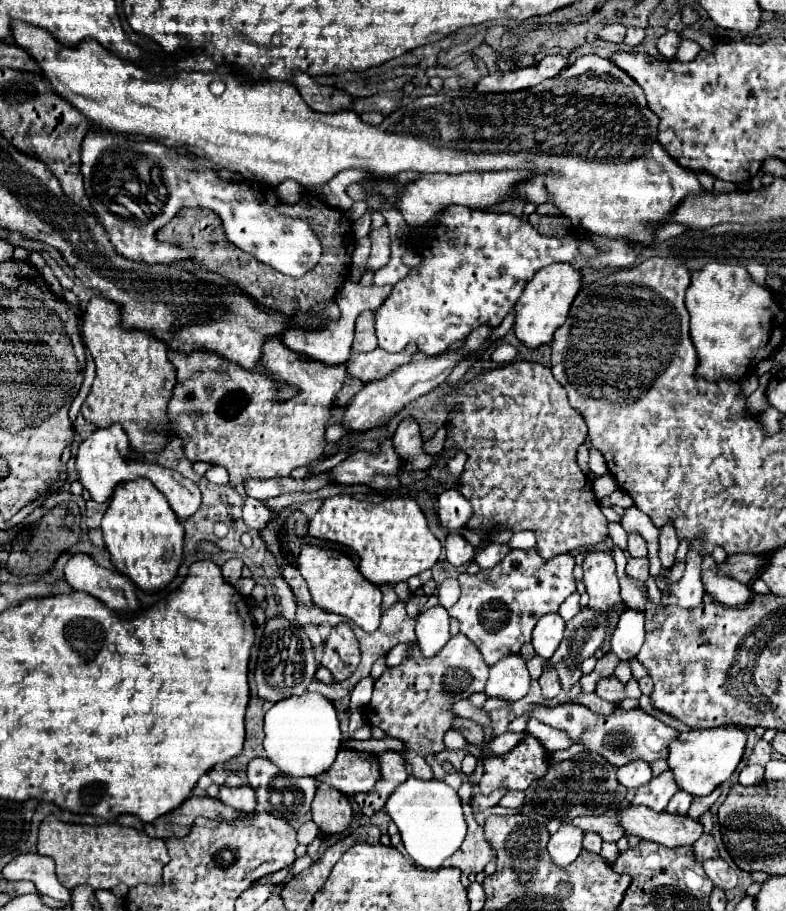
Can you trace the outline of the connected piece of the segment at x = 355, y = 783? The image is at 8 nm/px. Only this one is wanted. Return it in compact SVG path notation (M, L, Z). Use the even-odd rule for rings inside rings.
M340 749L332 769L320 779L344 795L354 795L358 791L372 791L380 777L382 773L376 755Z

